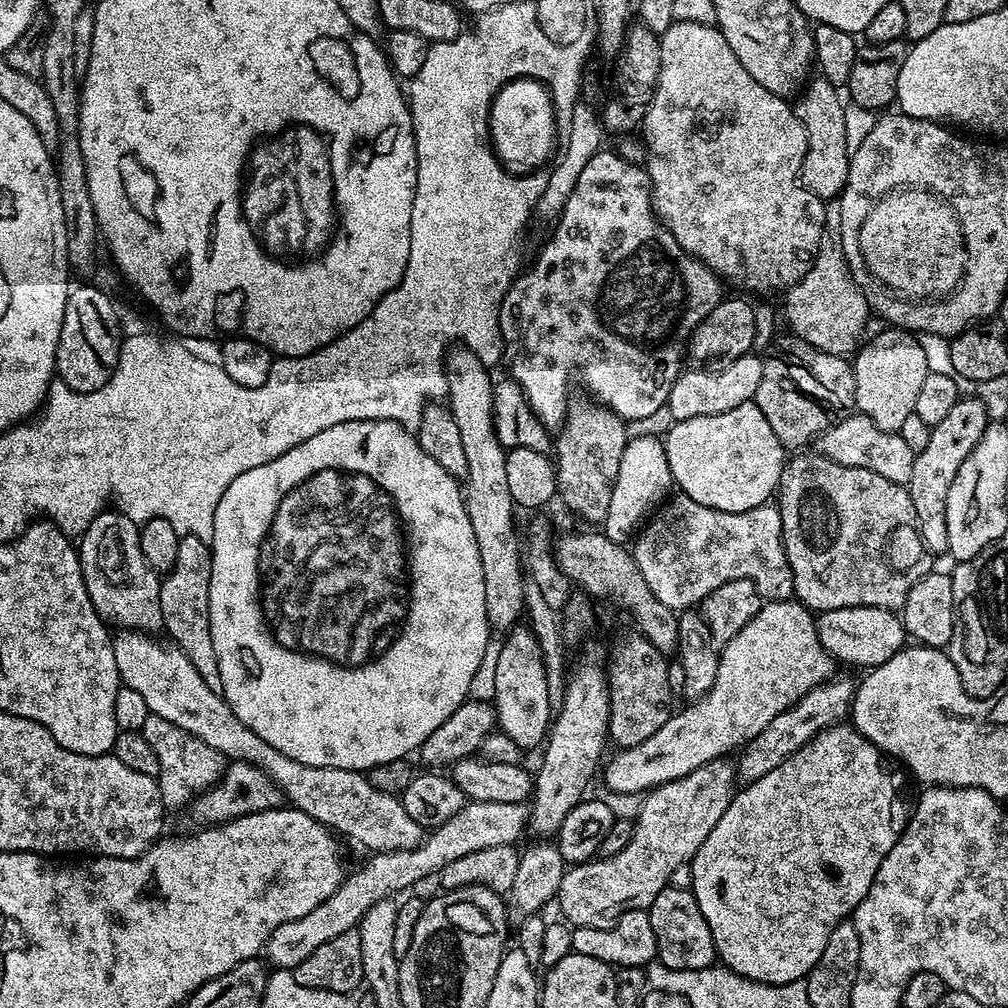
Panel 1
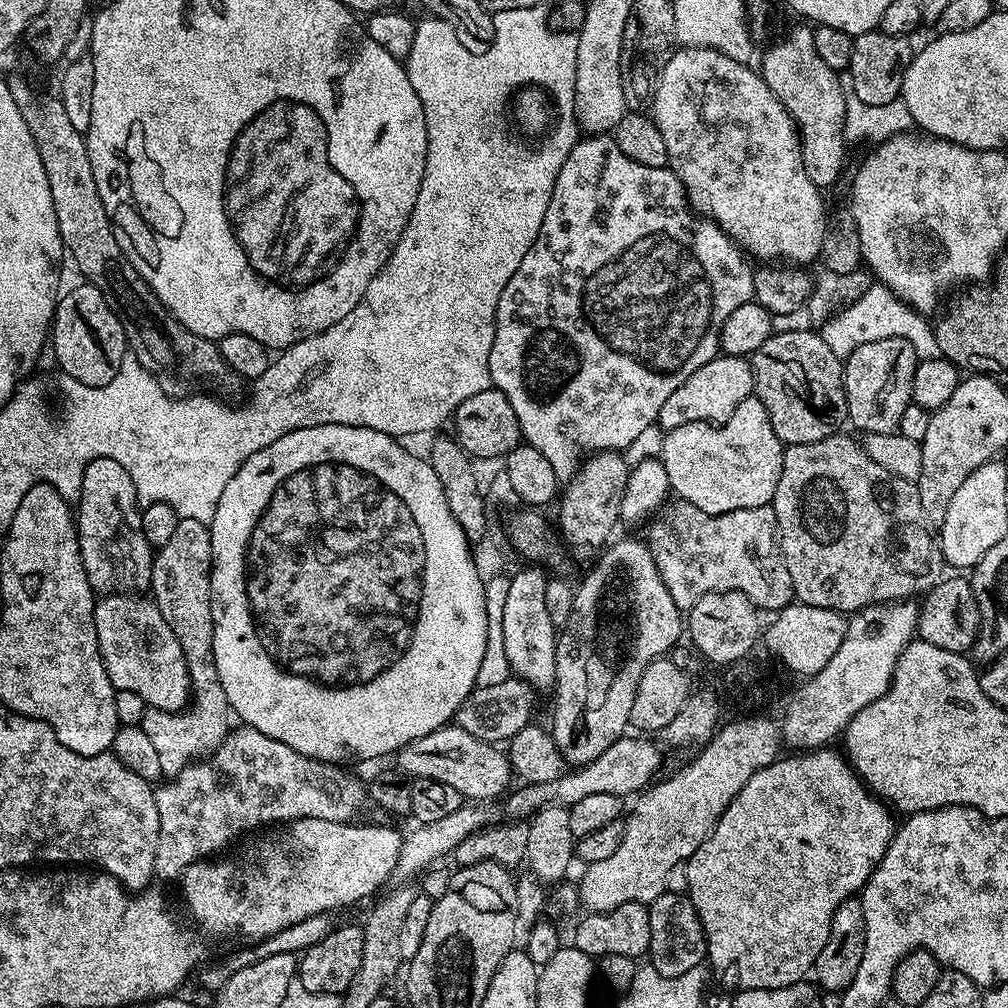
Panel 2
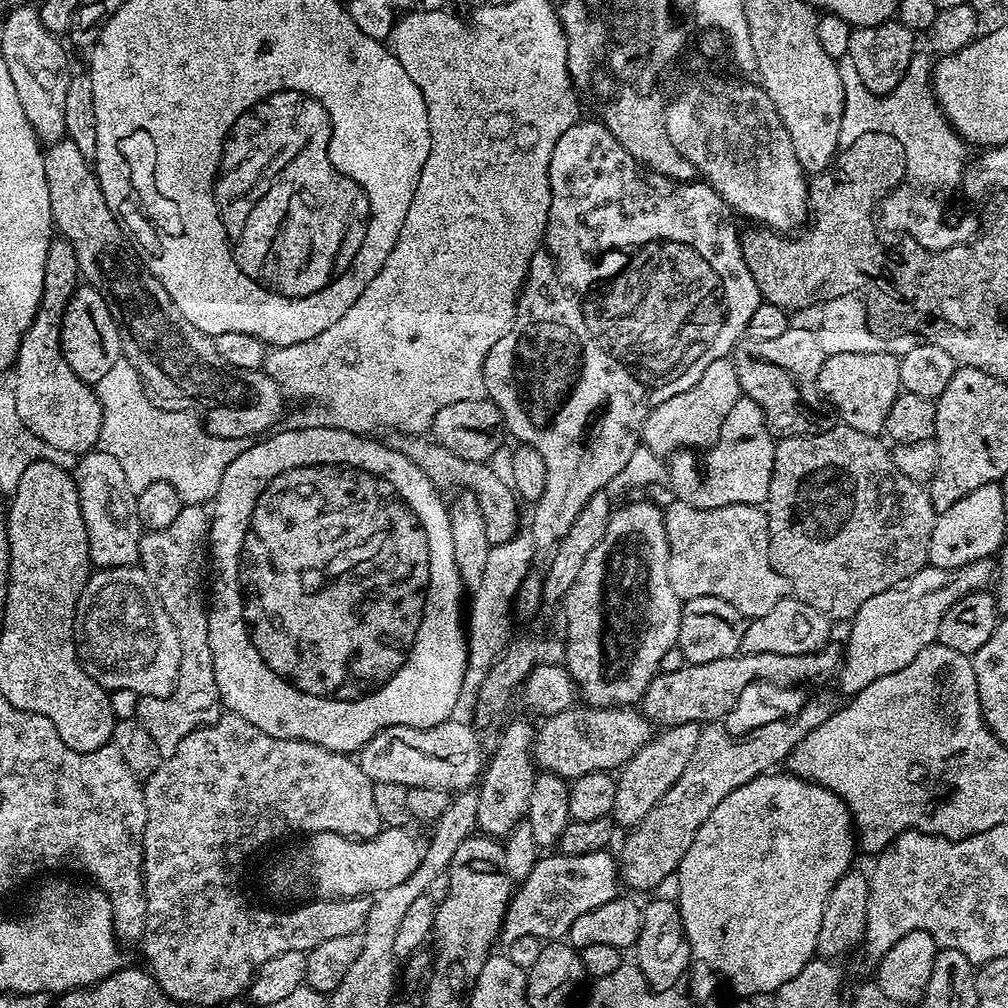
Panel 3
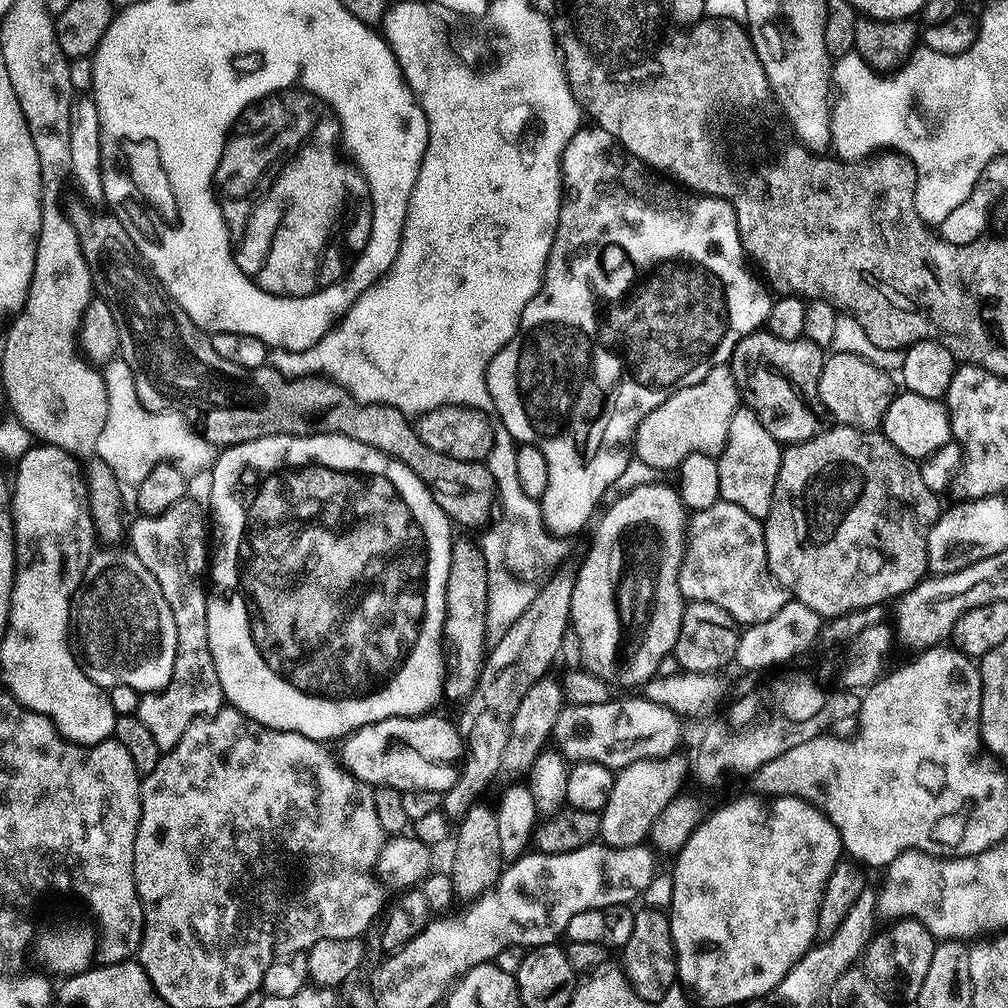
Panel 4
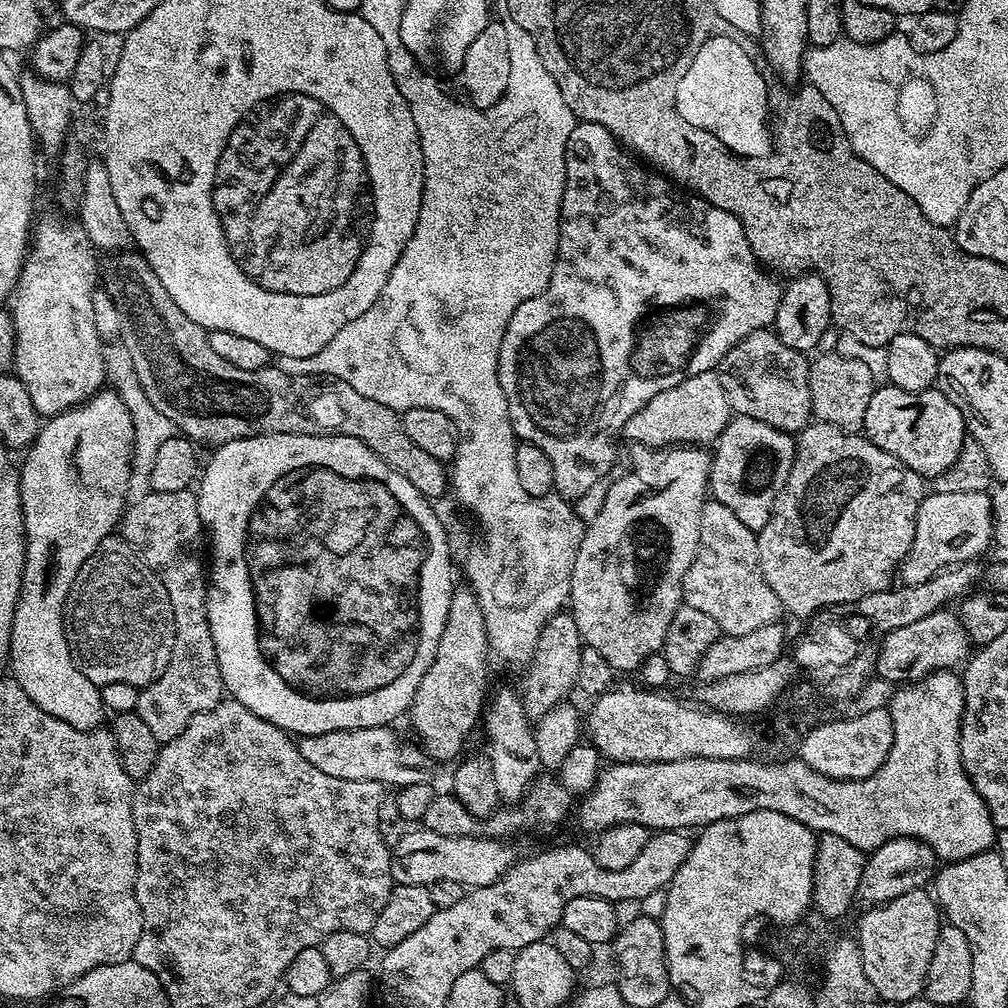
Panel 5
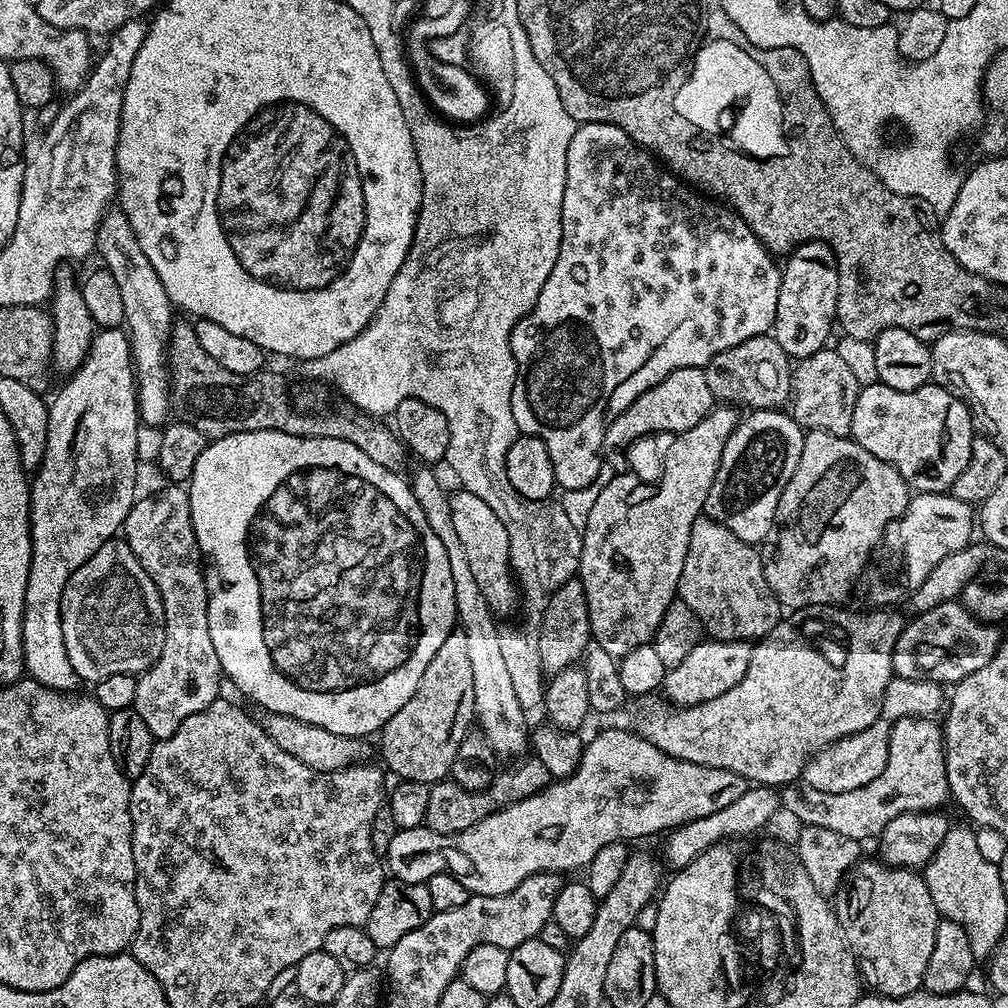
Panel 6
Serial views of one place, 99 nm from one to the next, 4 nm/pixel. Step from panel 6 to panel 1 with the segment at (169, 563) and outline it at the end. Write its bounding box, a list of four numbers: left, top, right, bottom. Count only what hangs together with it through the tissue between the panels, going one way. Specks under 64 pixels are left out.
[142,535,226,809]

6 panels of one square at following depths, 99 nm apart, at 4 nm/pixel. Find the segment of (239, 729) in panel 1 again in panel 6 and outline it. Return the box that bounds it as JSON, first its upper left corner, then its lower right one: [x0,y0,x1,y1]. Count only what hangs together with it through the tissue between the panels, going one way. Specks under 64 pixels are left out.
[60,538,166,682]

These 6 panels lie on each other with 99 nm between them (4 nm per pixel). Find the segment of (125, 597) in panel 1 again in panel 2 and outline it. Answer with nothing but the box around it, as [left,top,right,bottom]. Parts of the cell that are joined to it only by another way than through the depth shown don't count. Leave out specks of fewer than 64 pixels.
[78,460,154,594]

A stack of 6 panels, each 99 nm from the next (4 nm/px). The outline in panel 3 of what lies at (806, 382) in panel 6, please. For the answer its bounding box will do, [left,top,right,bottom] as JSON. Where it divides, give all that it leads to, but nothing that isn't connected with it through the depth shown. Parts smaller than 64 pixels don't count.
[816,350,902,436]

